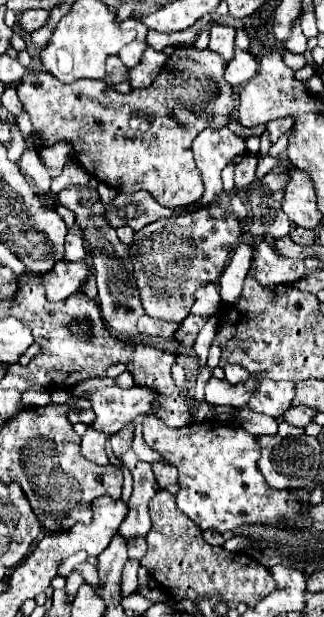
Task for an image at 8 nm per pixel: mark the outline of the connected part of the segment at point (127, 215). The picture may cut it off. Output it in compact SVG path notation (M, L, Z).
M140 190L130 196L118 194L112 208L106 208L106 216L114 228L118 226L132 226L134 230L144 228L146 224L160 220L160 218L174 218L184 214L182 210L170 210L160 206L150 192Z

